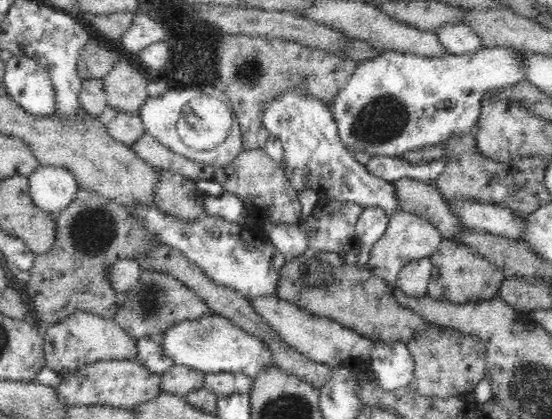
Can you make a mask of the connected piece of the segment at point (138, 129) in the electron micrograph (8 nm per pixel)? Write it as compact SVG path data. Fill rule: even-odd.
M117 107L105 108L105 111L97 118L105 125L105 129L115 141L129 147L132 147L142 135L146 134L141 117L120 111Z

